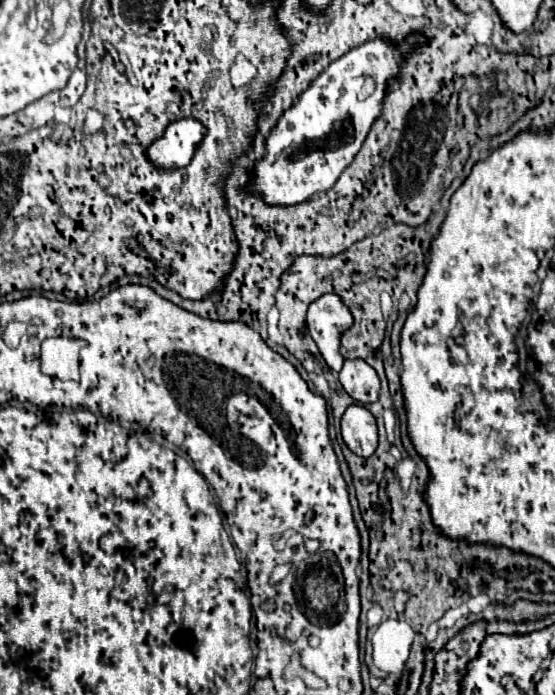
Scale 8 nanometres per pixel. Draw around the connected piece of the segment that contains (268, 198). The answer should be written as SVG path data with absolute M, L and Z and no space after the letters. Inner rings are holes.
M411 32L407 34L401 42L377 36L347 54L343 54L339 60L331 62L311 84L309 88L299 96L299 100L287 108L281 118L277 120L275 128L269 132L265 140L265 156L255 160L255 164L249 168L249 180L245 184L245 192L257 194L265 204L269 206L295 206L301 202L311 200L317 194L325 194L331 190L341 176L341 172L353 162L357 152L361 150L373 122L381 116L383 112L383 100L391 90L391 84L399 80L401 68L411 56L417 46L429 44L431 38L427 38L423 32ZM373 76L375 78L375 88L373 92L365 94L365 80Z

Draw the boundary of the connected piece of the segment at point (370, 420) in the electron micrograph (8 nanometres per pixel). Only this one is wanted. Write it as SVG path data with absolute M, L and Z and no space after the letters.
M361 404L349 406L341 418L341 436L357 456L369 458L377 448L375 416Z

